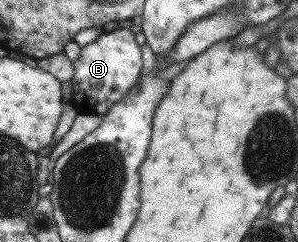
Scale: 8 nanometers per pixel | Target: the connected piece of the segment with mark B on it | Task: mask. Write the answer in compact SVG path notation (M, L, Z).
M117 28L102 33L96 40L83 46L72 65L71 106L77 114L103 117L137 84L141 71L141 51L133 41L133 33L129 28Z

